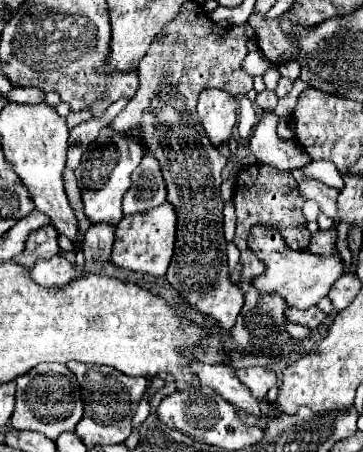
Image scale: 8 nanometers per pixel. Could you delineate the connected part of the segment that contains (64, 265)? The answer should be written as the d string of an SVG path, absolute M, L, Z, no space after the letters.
M58 255L50 261L36 261L30 269L30 277L42 287L62 287L76 277L76 271L66 257Z

